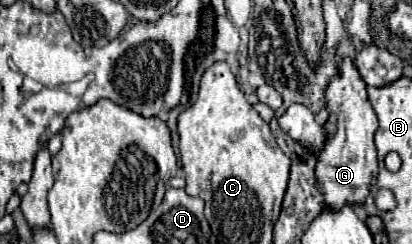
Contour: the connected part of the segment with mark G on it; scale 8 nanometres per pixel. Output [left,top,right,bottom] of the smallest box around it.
[318,58,378,208]

